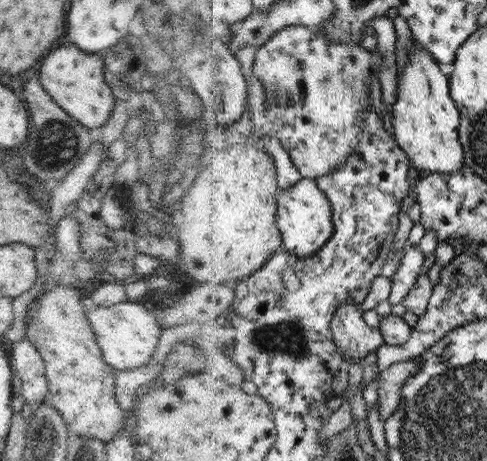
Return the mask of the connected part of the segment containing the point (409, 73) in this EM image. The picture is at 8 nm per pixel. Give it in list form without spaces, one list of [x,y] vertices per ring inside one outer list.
[[[414,40],[408,48],[408,61],[406,68],[398,76],[398,99],[392,106],[395,136],[400,146],[409,154],[414,167],[427,173],[456,172],[465,166],[463,146],[458,142],[458,105],[452,96],[450,75],[444,74],[440,62],[434,53],[430,52],[423,44]]]

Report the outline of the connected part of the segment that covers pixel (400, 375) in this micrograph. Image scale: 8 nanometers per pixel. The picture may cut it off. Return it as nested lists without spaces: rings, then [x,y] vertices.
[[[423,356],[399,362],[380,374],[378,406],[383,420],[386,422],[402,404],[403,388],[421,367]]]

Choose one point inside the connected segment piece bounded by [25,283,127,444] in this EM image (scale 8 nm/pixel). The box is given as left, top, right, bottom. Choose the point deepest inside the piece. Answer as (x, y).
(82, 384)

